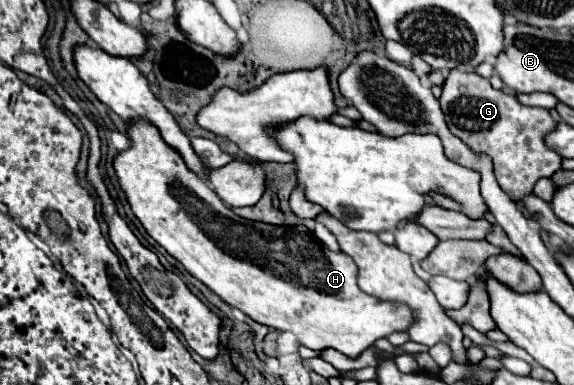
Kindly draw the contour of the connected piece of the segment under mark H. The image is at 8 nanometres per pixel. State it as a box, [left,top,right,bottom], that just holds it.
[114,121,414,359]

